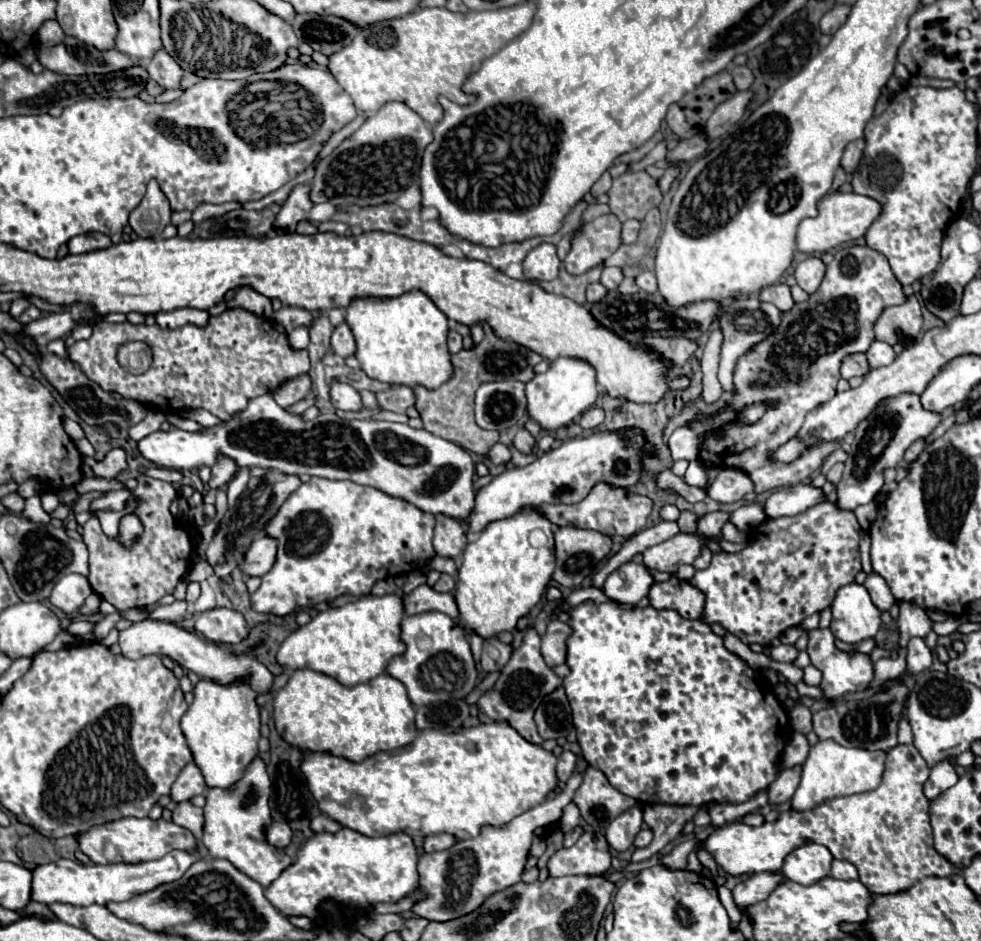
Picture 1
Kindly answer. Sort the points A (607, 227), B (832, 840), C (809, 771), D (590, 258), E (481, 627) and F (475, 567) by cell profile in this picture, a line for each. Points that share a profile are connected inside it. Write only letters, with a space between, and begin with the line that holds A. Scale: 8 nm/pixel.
A D
B
C
E F

